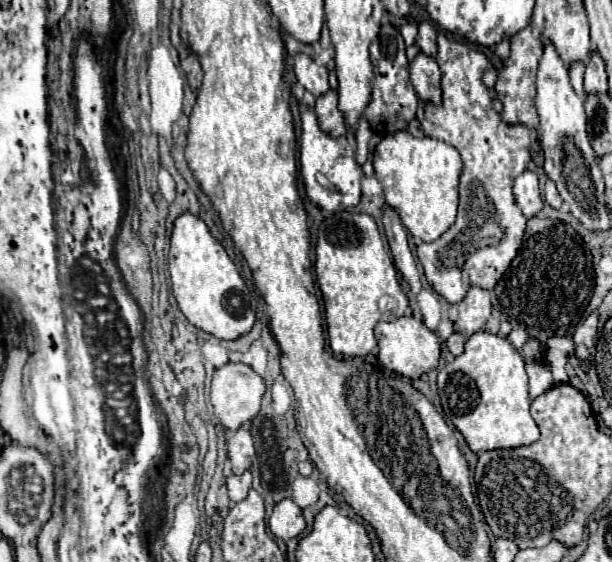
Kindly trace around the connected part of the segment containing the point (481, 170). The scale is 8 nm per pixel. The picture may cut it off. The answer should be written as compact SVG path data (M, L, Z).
M443 32L437 36L437 48L443 100L441 106L427 104L421 126L425 136L443 140L461 154L463 172L455 224L435 242L419 244L417 258L421 258L425 278L433 290L449 304L457 304L469 286L491 290L523 244L527 220L513 200L511 184L525 172L531 160L531 130L527 126L501 122L501 116L493 110L491 94L481 80L489 66L485 54L469 48L465 42L449 40Z

